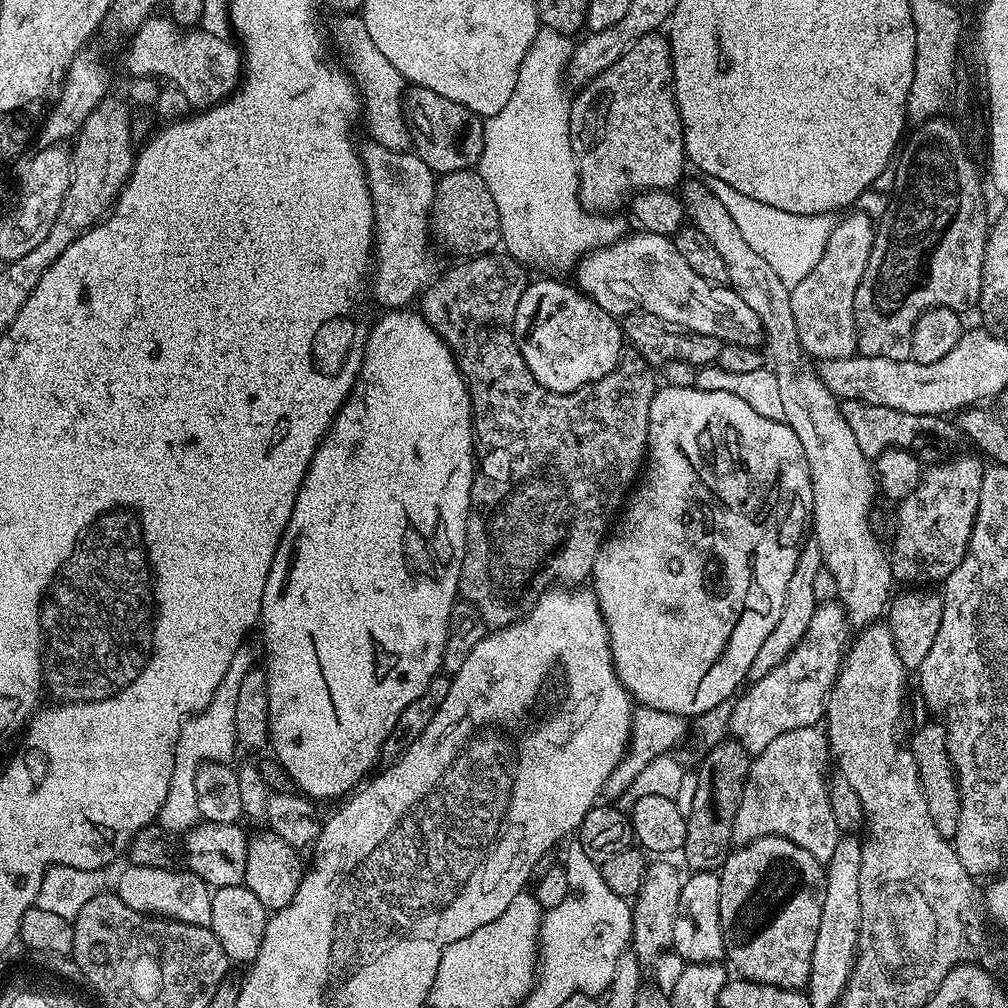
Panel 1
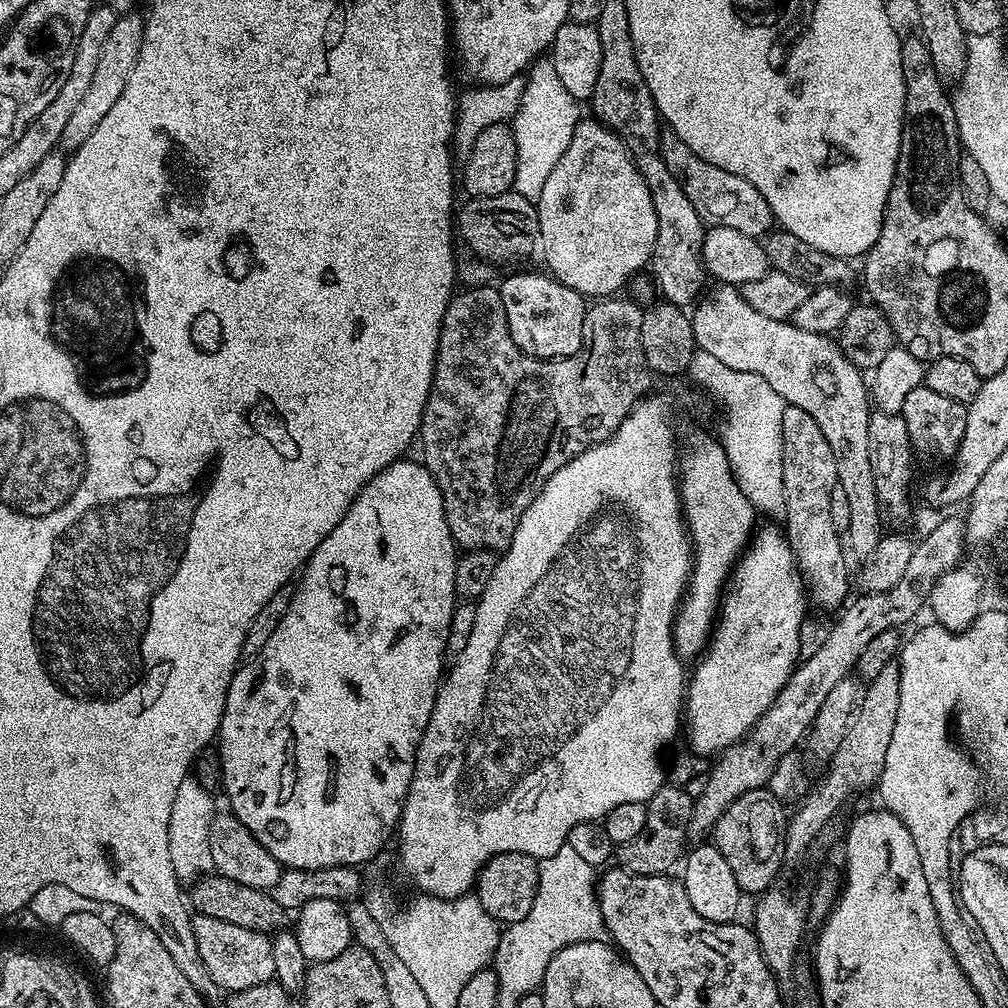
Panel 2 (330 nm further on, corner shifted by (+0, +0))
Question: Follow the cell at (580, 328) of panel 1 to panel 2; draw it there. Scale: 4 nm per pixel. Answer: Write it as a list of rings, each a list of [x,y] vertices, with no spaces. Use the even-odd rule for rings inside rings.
[[[516,272],[499,282],[498,289],[506,310],[508,329],[517,346],[526,355],[536,356],[540,360],[561,360],[564,356],[574,355],[582,346],[586,300],[574,290],[570,290],[570,286],[560,284],[551,275],[541,272]]]

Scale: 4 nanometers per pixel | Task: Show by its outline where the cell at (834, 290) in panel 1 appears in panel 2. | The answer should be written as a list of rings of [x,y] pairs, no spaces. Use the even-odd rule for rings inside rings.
[[[785,406],[782,410],[782,528],[788,537],[797,569],[806,585],[806,596],[820,608],[836,608],[849,599],[848,572],[844,569],[845,545],[829,515],[830,490],[836,483],[834,455],[815,419],[806,411]]]

